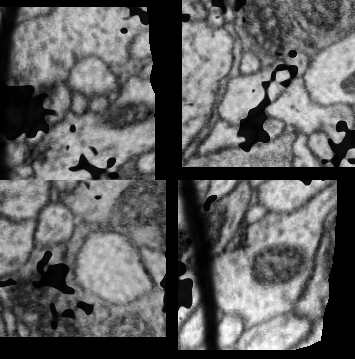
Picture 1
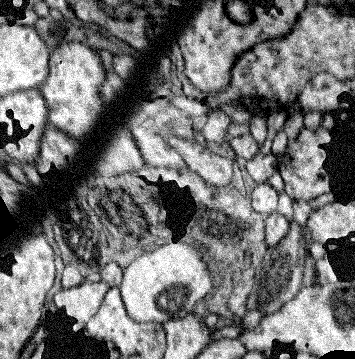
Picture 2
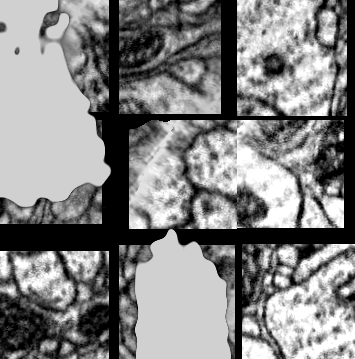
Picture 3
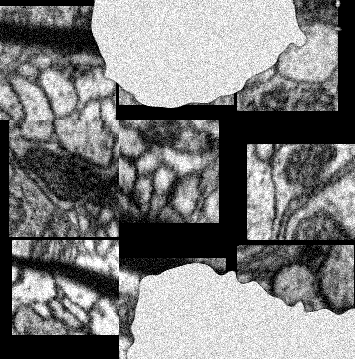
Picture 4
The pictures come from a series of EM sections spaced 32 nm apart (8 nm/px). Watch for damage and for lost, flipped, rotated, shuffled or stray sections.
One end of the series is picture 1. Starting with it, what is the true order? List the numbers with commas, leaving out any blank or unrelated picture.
1, 2, 3, 4

